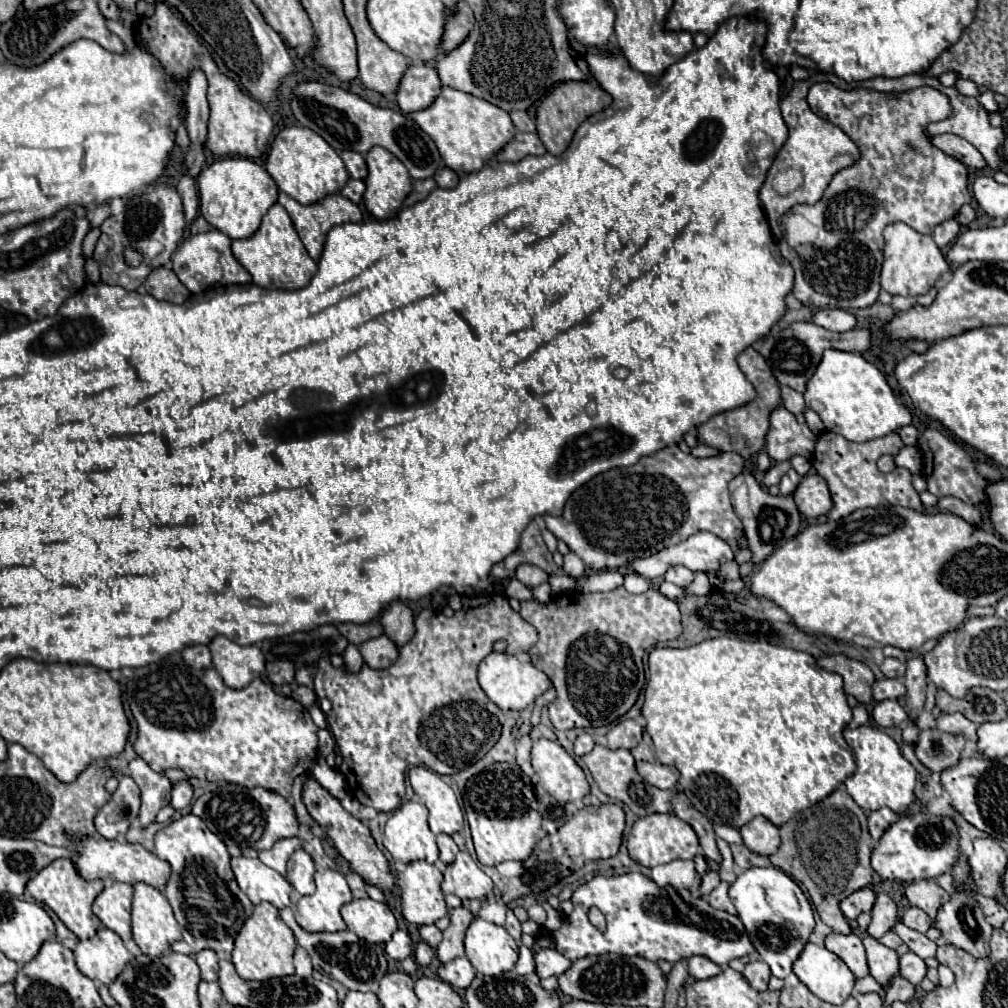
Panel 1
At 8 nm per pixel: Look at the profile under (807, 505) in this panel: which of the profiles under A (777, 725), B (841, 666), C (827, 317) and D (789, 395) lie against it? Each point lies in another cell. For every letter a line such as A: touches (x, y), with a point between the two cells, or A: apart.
A: apart
B: apart
C: apart
D: apart

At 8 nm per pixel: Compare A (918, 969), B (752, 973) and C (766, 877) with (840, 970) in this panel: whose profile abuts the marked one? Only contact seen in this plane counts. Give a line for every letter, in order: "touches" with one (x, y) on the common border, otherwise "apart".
A: apart
B: apart
C: touches (797, 957)

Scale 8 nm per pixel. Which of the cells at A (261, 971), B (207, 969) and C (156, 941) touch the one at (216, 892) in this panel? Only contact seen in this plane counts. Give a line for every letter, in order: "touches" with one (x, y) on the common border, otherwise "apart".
A: touches (241, 928)
B: touches (209, 949)
C: touches (173, 912)

